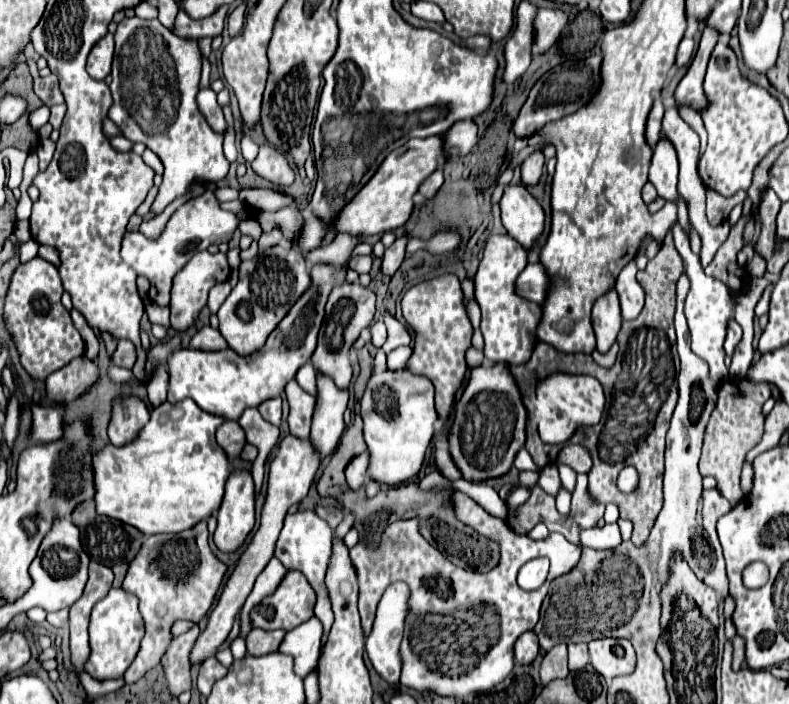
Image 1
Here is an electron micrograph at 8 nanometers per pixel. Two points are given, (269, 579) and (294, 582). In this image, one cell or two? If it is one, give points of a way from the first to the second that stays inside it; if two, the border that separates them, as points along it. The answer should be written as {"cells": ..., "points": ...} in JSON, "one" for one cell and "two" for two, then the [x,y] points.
{"cells":"two","points":[[253,628],[251,613],[259,607],[262,600],[274,595],[274,592],[276,592],[289,571]]}

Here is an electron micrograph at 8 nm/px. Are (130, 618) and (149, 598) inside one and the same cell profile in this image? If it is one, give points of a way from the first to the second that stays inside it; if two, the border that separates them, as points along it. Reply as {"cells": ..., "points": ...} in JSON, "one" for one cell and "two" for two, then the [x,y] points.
{"cells":"two","points":[[122,587],[126,592],[131,592],[138,597],[138,608],[145,622],[145,636],[142,640],[140,651],[125,673]]}

